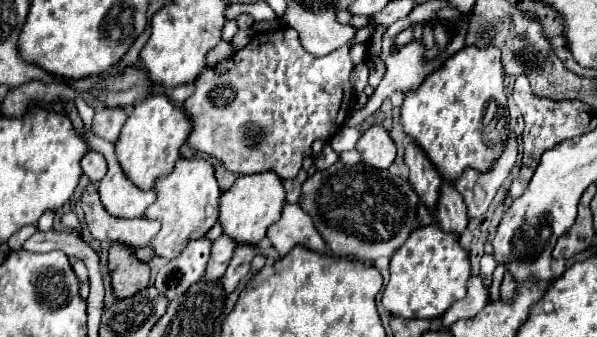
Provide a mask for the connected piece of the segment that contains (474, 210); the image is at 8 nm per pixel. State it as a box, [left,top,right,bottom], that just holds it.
[454,138,518,218]

